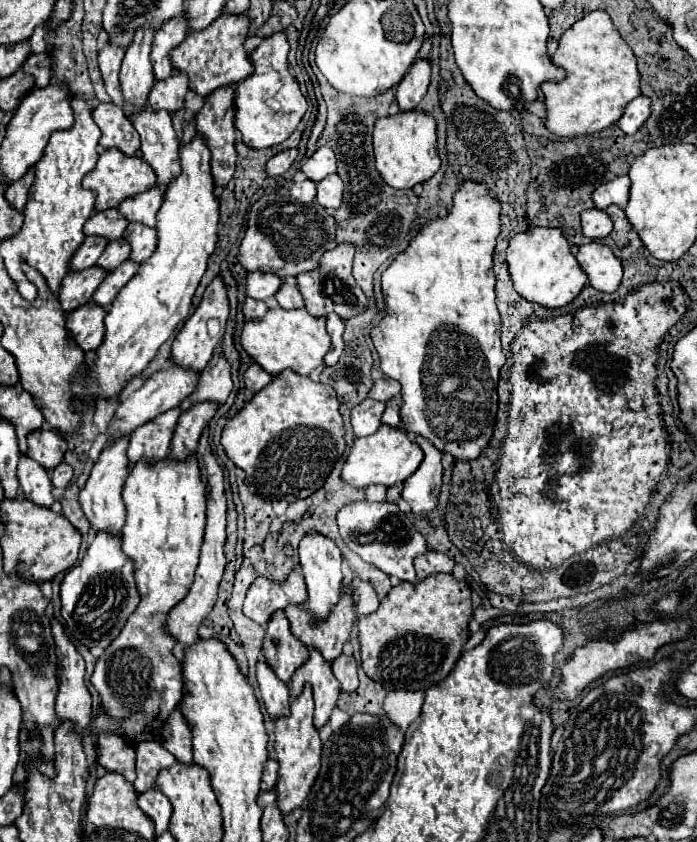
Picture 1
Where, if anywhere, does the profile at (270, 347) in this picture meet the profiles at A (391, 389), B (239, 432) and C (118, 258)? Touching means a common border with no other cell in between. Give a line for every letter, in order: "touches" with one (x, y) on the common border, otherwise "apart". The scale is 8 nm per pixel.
A: apart
B: touches (279, 373)
C: apart

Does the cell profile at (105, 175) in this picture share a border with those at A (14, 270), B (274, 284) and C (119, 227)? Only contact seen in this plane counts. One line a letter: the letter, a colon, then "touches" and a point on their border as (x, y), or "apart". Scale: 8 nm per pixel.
A: touches (90, 188)
B: apart
C: touches (107, 209)

